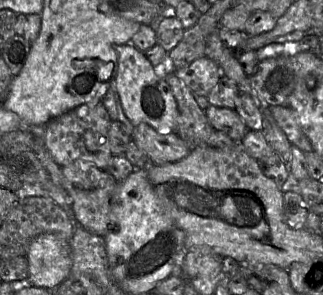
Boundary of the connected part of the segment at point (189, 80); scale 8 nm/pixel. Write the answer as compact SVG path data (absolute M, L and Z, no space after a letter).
M206 56L194 60L187 66L172 70L194 94L205 97L223 76L221 67Z

